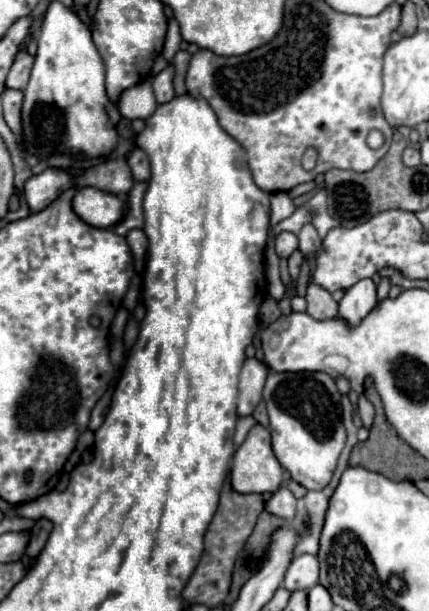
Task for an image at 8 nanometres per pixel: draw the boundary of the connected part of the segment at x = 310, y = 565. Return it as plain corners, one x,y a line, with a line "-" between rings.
312,554
296,556
286,570
282,586
294,592
294,590
308,590
316,584
318,584
318,558

